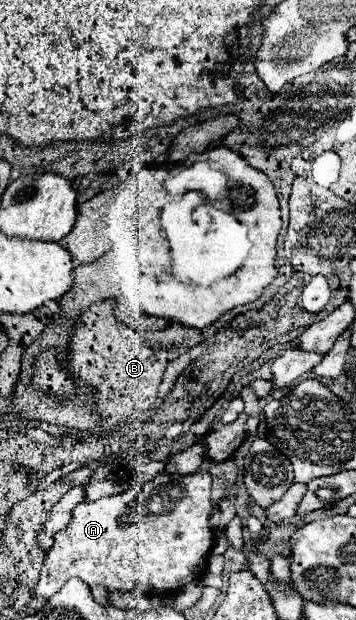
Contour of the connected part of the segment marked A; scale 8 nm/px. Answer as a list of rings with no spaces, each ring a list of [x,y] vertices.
[[[162,472],[162,474],[158,474],[152,482],[146,482],[146,484],[136,486],[136,488],[132,486],[132,488],[128,488],[128,490],[122,492],[122,494],[106,496],[106,498],[100,498],[100,500],[96,500],[96,502],[82,502],[82,504],[78,504],[78,506],[74,508],[74,512],[72,512],[72,524],[70,524],[66,530],[62,530],[62,532],[56,534],[54,546],[52,546],[52,548],[48,550],[48,554],[46,554],[46,560],[44,560],[44,566],[42,566],[42,572],[40,572],[40,582],[38,582],[38,586],[36,586],[36,594],[38,594],[40,598],[48,600],[48,598],[54,596],[56,592],[60,592],[60,588],[62,588],[62,586],[66,584],[66,580],[70,580],[72,576],[84,580],[90,588],[94,588],[94,586],[104,586],[108,592],[132,592],[139,590],[152,592],[152,594],[160,594],[160,596],[172,596],[172,594],[176,594],[180,588],[184,588],[186,584],[190,584],[190,582],[194,582],[194,580],[198,578],[196,568],[202,568],[202,576],[204,576],[206,562],[208,562],[208,554],[210,554],[210,550],[212,550],[212,546],[214,546],[214,538],[216,538],[216,536],[214,536],[214,528],[212,528],[212,524],[210,524],[210,516],[212,516],[212,512],[214,512],[214,502],[212,502],[212,498],[210,498],[210,486],[212,486],[212,474],[208,474],[208,472],[196,472],[196,474],[190,474],[190,476],[178,476],[178,474],[170,476],[170,474]]]

